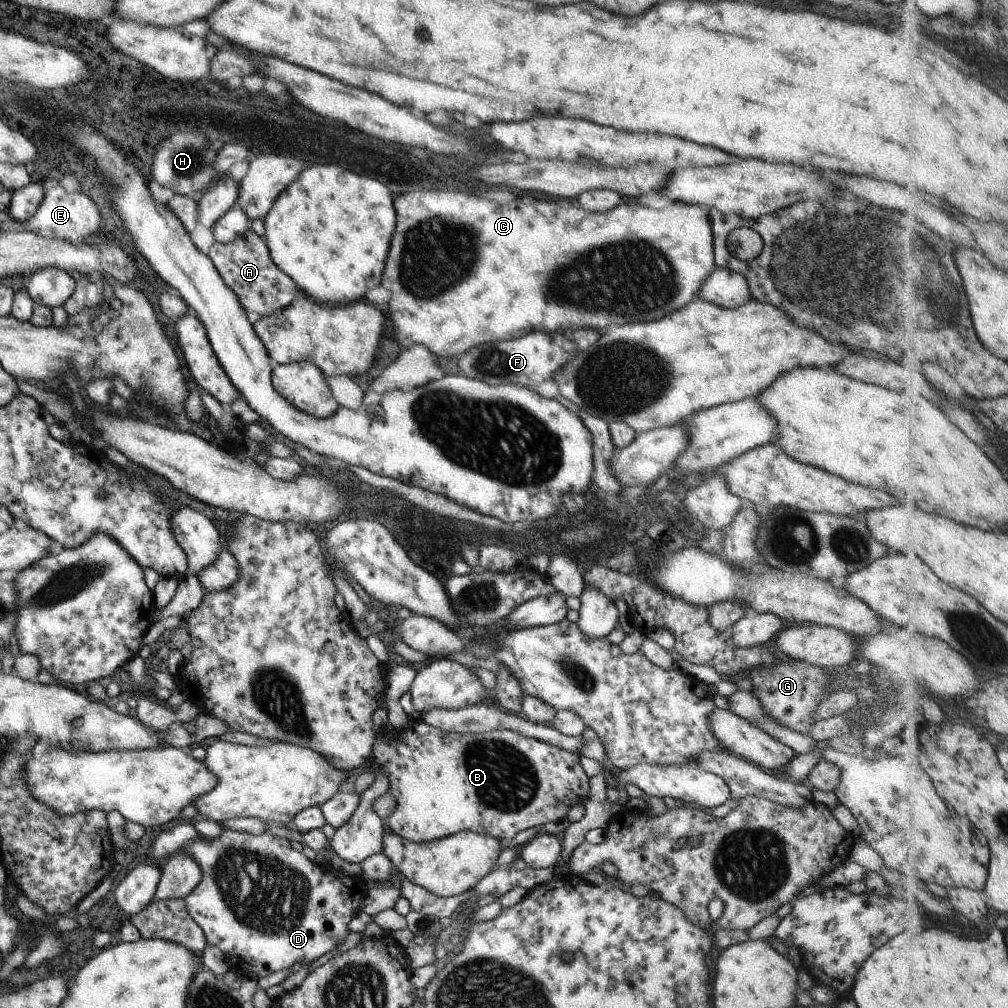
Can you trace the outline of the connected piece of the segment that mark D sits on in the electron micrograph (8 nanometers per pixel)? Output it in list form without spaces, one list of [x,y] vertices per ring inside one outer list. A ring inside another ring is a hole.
[[[221,831],[214,840],[208,840],[200,836],[191,842],[191,844],[181,848],[180,851],[187,853],[193,857],[193,860],[196,860],[202,874],[197,886],[184,898],[185,912],[191,916],[193,922],[195,922],[199,930],[203,932],[206,945],[219,948],[224,956],[226,966],[240,978],[246,974],[255,974],[257,978],[267,976],[271,974],[271,972],[277,972],[277,970],[287,970],[287,968],[293,966],[295,962],[309,965],[313,960],[317,960],[319,956],[323,956],[323,954],[327,954],[329,950],[333,950],[337,944],[342,944],[349,932],[347,930],[347,924],[349,924],[349,920],[360,911],[362,902],[368,892],[367,886],[365,885],[366,882],[360,876],[349,876],[342,874],[342,872],[336,873],[330,867],[316,864],[307,859],[302,853],[295,851],[289,845],[287,839],[280,838],[276,835],[272,836],[264,832],[260,835],[252,835],[239,831]]]

